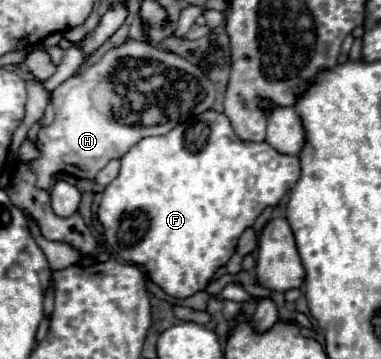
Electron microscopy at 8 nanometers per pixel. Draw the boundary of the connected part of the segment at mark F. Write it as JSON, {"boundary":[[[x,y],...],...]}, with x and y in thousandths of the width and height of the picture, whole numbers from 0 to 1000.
{"boundary":[[[538,306],[533,318],[512,323],[507,334],[486,340],[486,345],[470,345],[459,351],[444,373],[433,379],[402,379],[402,384],[375,384],[365,390],[354,407],[344,407],[344,418],[318,440],[318,474],[312,474],[312,490],[276,524],[270,535],[270,557],[265,557],[265,574],[260,574],[260,613],[270,624],[270,641],[276,641],[276,669],[286,680],[286,691],[328,730],[344,730],[344,735],[360,735],[360,741],[375,741],[391,763],[391,774],[449,830],[496,830],[507,825],[512,813],[522,808],[538,808],[538,797],[554,786],[554,774],[564,769],[564,758],[591,741],[601,730],[601,719],[612,713],[617,691],[622,691],[622,674],[627,674],[627,657],[638,652],[643,635],[664,630],[664,618],[675,613],[675,602],[701,579],[701,574],[727,574],[743,546],[774,518],[774,507],[785,501],[785,485],[790,485],[790,468],[785,468],[785,440],[780,435],[759,435],[759,429],[732,429],[717,407],[706,407],[701,396],[643,396],[633,390],[606,345],[601,345],[601,329],[585,318],[585,312],[570,312],[570,306]]]}

